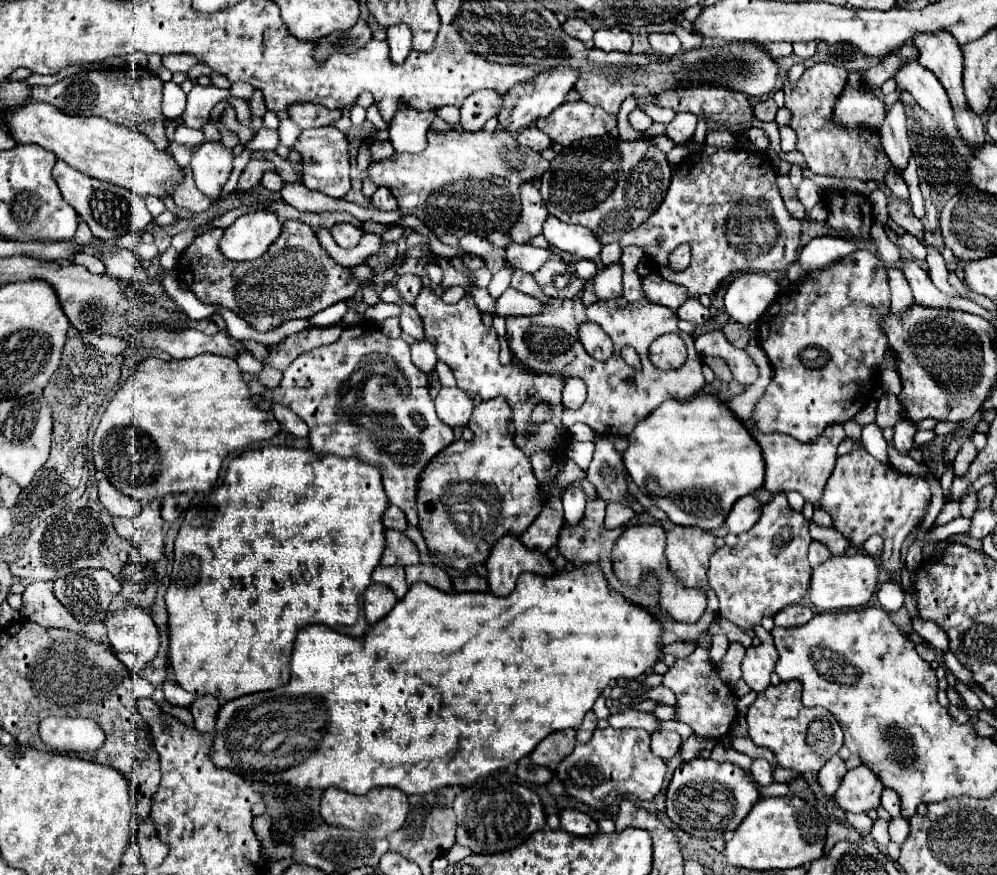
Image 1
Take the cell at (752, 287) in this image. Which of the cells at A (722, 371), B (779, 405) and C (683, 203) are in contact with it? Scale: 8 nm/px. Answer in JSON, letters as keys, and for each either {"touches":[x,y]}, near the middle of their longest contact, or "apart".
{"A":"apart","B":{"touches":[768,307]},"C":{"touches":[756,272]}}

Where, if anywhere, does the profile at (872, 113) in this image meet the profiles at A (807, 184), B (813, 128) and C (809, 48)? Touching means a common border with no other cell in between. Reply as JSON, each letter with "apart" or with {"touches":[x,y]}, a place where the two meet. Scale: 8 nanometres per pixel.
{"A":"apart","B":{"touches":[841,122]},"C":"apart"}

